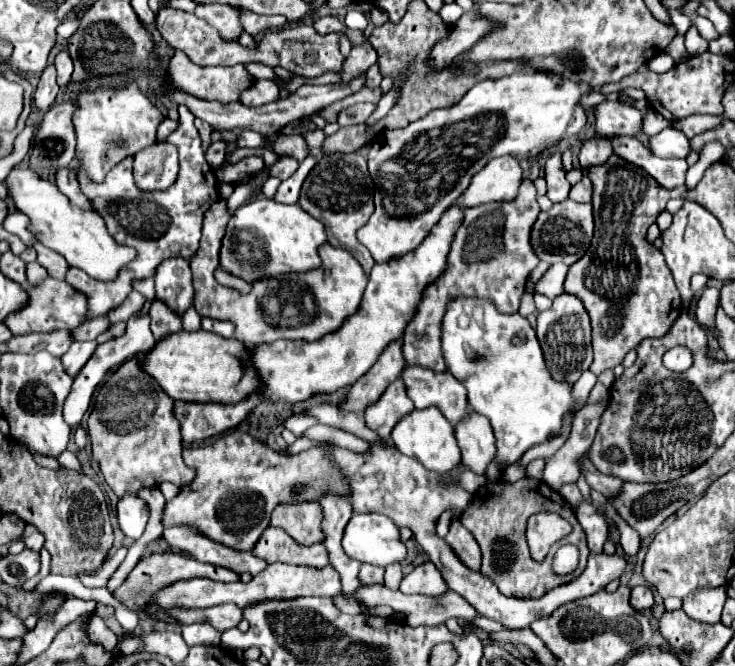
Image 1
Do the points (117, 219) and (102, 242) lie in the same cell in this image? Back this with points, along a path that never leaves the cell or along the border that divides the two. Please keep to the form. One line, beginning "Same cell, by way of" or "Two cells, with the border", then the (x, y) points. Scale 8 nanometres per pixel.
Two cells, with the border (132, 247), (120, 244), (109, 233), (105, 220), (101, 219), (95, 211)

